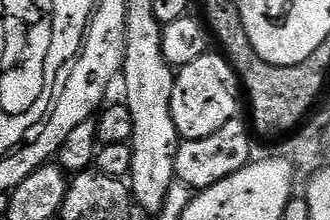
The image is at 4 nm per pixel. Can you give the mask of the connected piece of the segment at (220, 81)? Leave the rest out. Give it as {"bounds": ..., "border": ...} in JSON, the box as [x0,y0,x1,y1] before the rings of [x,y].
{"bounds":[172,51,240,141],"border":[[[211,51],[200,55],[200,59],[188,63],[183,69],[177,70],[172,87],[172,123],[176,123],[176,131],[182,141],[204,139],[204,135],[212,135],[212,131],[220,131],[224,123],[235,120],[238,113],[238,97],[240,101],[240,82],[234,74],[234,68],[221,52]]]}

